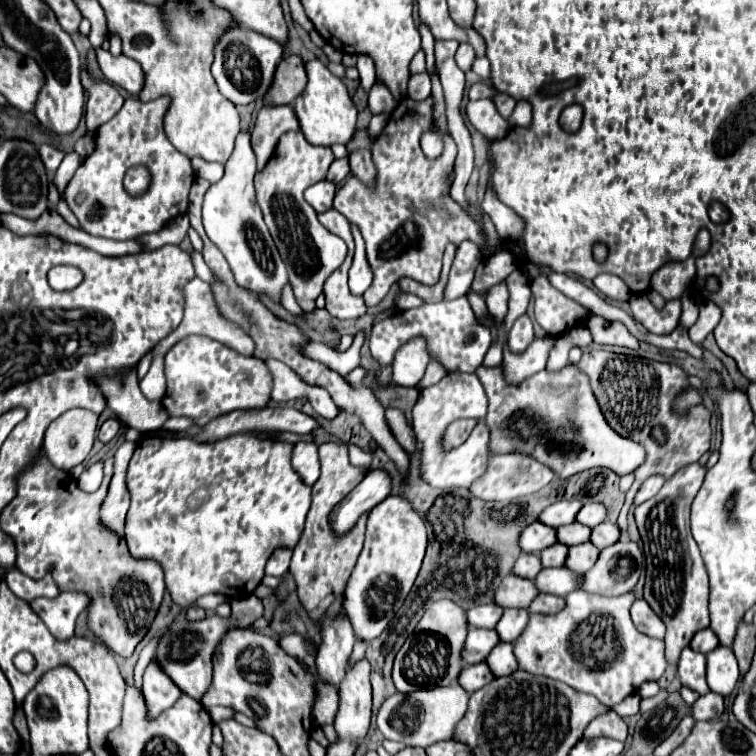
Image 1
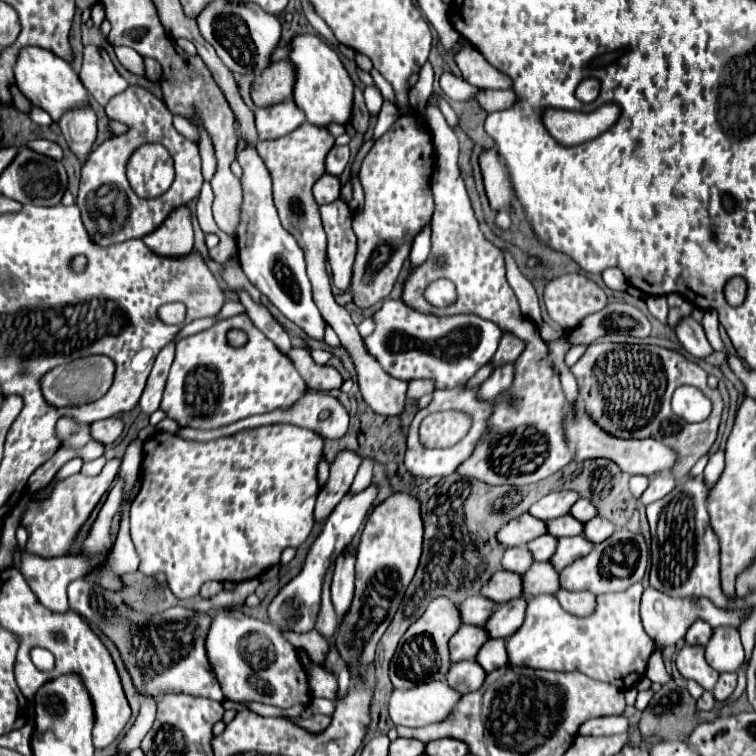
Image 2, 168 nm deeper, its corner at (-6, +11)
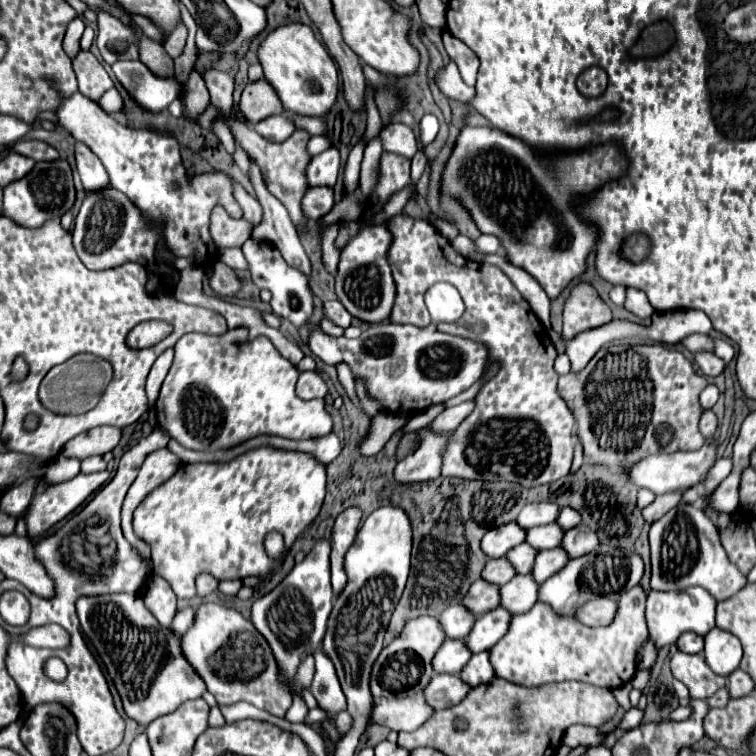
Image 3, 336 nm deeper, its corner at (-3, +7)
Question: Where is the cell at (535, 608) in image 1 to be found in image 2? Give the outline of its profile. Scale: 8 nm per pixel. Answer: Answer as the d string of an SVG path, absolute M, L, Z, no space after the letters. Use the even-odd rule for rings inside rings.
M558 590L556 598L558 598L560 606L574 616L590 616L590 612L594 612L594 608L596 608L596 596L590 592Z

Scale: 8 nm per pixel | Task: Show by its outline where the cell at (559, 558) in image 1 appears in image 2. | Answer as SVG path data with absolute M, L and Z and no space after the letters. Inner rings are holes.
M550 534L538 536L536 540L532 540L532 542L528 544L528 548L530 548L530 552L532 552L532 556L534 556L536 562L550 560L550 556L552 556L554 550L556 550L556 538L552 538Z

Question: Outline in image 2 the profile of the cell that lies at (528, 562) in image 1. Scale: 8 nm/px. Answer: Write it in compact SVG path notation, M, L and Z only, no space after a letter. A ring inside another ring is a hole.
M516 546L516 548L508 548L502 556L502 568L504 570L510 570L510 572L516 572L516 574L524 574L530 564L532 564L532 556L528 552L526 546Z

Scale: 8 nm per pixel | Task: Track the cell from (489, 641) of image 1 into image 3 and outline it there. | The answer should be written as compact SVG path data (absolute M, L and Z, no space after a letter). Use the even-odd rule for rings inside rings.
M445 640L445 644L435 654L435 672L437 674L461 674L465 664L471 658L471 650L467 648L465 640Z

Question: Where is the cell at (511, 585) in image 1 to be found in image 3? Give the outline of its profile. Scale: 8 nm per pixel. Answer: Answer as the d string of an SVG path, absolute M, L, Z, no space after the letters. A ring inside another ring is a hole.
M481 578L475 584L471 584L467 596L461 602L475 616L481 616L483 612L489 612L489 610L493 610L493 608L497 608L501 604L499 586L497 584L491 584L491 582L487 582L487 580Z

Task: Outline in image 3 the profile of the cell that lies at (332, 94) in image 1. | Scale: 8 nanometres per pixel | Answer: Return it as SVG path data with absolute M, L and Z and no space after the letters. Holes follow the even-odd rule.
M283 24L269 32L259 46L259 62L263 66L265 80L275 88L287 112L321 118L333 108L339 92L337 66L309 26Z

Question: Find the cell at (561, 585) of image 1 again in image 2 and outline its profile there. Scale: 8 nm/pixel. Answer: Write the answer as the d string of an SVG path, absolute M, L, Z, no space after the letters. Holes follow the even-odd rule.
M534 562L522 574L522 580L524 580L524 590L522 590L524 598L532 598L540 594L554 594L560 588L558 574L550 562Z

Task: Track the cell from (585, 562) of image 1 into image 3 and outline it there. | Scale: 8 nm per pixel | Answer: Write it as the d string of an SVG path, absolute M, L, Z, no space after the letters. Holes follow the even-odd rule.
M561 546L543 550L543 552L539 552L539 556L535 560L533 576L535 576L535 580L539 580L539 584L543 584L547 578L557 574L567 562L569 562L569 556L567 556L567 552L563 552Z

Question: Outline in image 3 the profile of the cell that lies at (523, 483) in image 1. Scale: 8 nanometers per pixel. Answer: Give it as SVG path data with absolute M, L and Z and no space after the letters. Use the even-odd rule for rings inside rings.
M397 214L393 222L389 222L389 228L393 234L393 244L389 248L389 264L397 284L397 298L391 310L391 322L427 326L431 318L425 308L423 294L435 282L449 282L459 290L465 302L465 314L457 322L437 324L437 328L447 334L467 336L473 340L485 342L489 348L489 360L501 362L501 370L497 372L497 376L491 378L475 396L475 402L477 402L475 410L471 412L467 420L463 420L463 424L459 424L453 438L449 440L449 446L443 454L441 476L455 476L465 480L487 480L487 482L517 482L525 488L541 486L541 484L563 478L571 470L571 460L573 460L571 432L575 428L575 418L573 418L573 412L567 408L565 400L557 392L559 374L553 368L557 350L547 336L547 330L541 326L541 322L537 320L537 316L525 302L525 298L519 294L513 282L499 268L489 264L477 264L461 256L449 244L449 240L443 234L439 234L431 224Z

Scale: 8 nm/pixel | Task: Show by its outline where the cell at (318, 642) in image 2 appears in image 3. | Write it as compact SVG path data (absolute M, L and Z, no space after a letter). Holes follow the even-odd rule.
M315 650L313 658L315 658L315 676L313 676L313 684L309 690L317 698L319 708L327 710L329 716L323 722L323 728L333 738L333 742L337 742L341 734L335 732L335 728L331 728L331 718L335 716L335 712L345 710L347 702L345 702L345 696L341 692L337 674L335 674L335 668L333 668L329 656L323 650Z

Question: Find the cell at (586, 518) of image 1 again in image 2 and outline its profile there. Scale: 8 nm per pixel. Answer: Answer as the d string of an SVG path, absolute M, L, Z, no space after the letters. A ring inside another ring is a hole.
M580 498L580 500L570 508L570 514L572 514L576 520L580 520L580 522L588 522L590 518L596 516L596 508L592 506L590 500Z

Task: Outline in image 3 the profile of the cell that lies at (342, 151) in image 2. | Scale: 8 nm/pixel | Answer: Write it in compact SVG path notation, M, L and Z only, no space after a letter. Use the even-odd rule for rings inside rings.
M335 146L313 156L307 166L309 186L335 186L339 168L341 168L341 158L339 158L339 150Z

